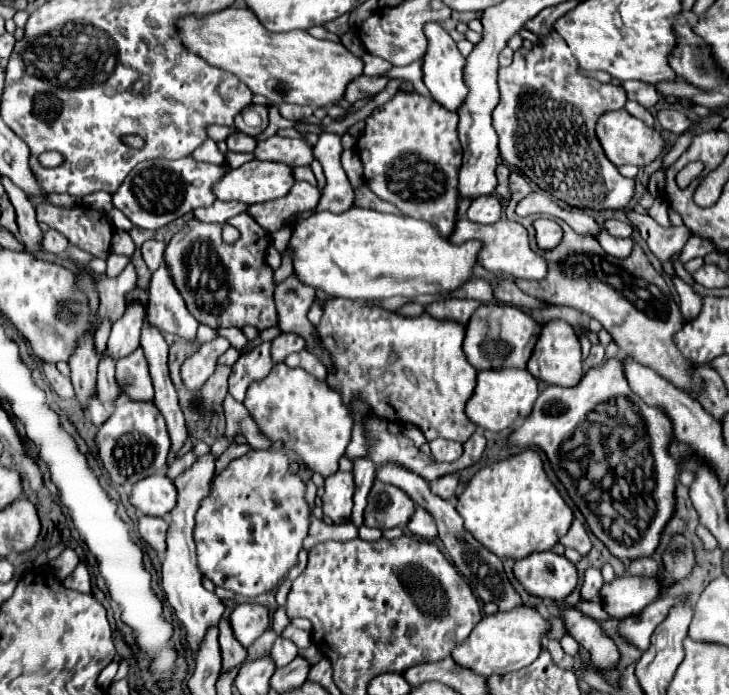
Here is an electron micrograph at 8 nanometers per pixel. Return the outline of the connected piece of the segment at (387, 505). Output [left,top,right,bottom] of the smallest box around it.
[365,480,415,530]

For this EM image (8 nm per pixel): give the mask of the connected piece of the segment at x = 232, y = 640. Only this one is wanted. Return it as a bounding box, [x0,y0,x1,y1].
[219,618,247,670]

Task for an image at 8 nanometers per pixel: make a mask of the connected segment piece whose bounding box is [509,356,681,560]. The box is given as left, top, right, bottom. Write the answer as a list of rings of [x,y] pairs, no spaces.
[[[615,356],[605,360],[601,366],[589,368],[577,386],[549,386],[543,390],[531,416],[515,428],[509,444],[519,448],[535,444],[543,448],[557,478],[585,516],[591,532],[619,560],[637,560],[653,556],[659,548],[661,534],[675,514],[675,488],[681,468],[677,468],[677,460],[669,456],[669,440],[675,440],[673,422],[665,412],[661,412],[661,408],[637,400],[637,394],[625,380],[623,364],[625,358]]]

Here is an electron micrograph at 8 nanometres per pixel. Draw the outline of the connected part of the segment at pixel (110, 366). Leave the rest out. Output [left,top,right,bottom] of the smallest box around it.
[97,350,117,404]

